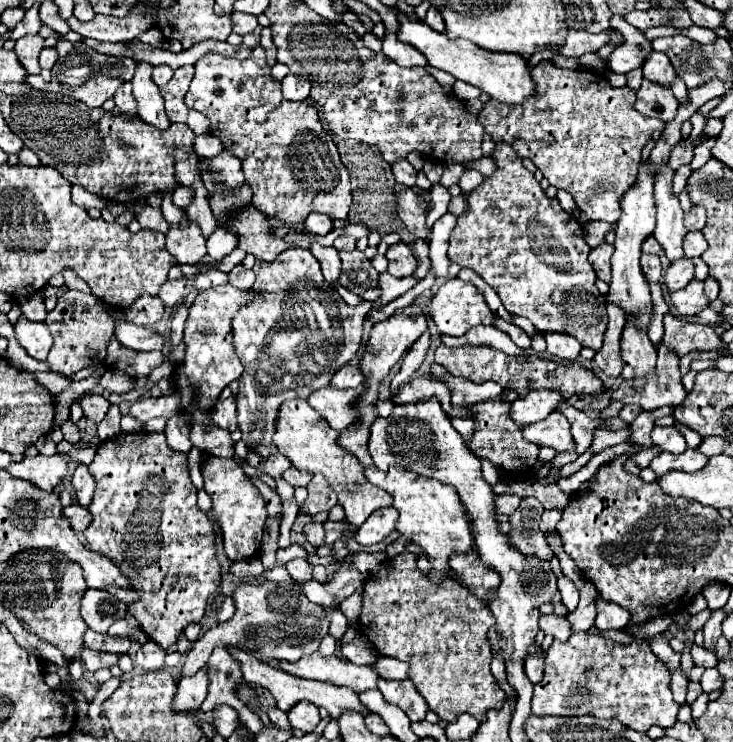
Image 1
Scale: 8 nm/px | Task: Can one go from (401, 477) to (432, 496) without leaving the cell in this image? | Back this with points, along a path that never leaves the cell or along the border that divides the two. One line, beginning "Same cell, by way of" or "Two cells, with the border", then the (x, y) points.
Same cell, by way of (416, 491)

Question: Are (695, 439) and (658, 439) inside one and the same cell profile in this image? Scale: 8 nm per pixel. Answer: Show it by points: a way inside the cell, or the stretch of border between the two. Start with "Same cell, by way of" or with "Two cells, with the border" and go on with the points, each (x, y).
Two cells, with the border (674, 425), (684, 434), (688, 447)

